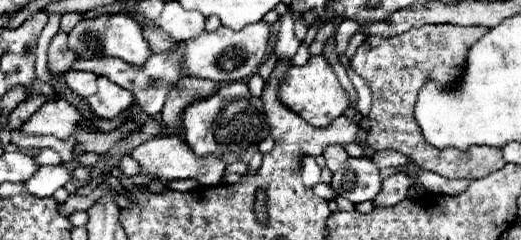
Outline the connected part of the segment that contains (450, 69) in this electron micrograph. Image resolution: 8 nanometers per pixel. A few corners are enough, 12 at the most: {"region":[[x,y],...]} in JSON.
{"region":[[485,27],[367,37],[351,69],[373,91],[367,145],[447,179],[505,165],[499,147],[429,145],[413,117],[449,87]]}

